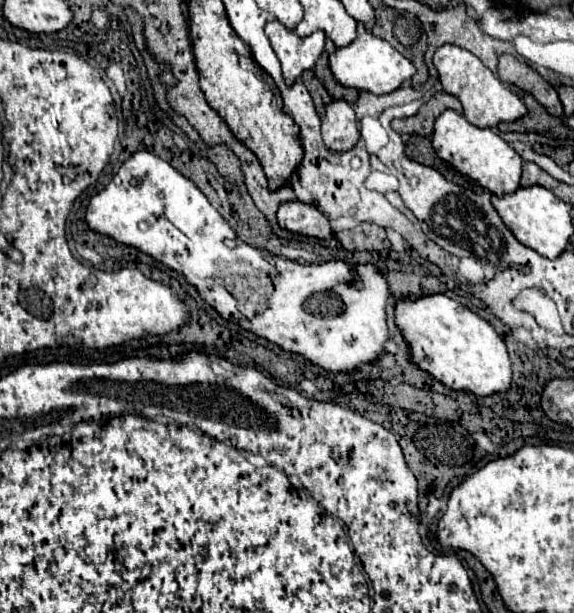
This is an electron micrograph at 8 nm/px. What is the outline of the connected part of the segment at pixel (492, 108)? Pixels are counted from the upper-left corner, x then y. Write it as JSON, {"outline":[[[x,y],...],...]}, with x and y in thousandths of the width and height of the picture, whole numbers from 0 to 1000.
{"outline":[[[775,72],[758,82],[754,104],[765,117],[765,134],[779,153],[789,153],[803,163],[807,170],[807,189],[834,206],[834,209],[852,209],[869,199],[894,199],[904,196],[918,186],[915,170],[904,163],[901,153],[890,150],[883,137],[876,137],[828,88],[821,88],[810,78]]]}

